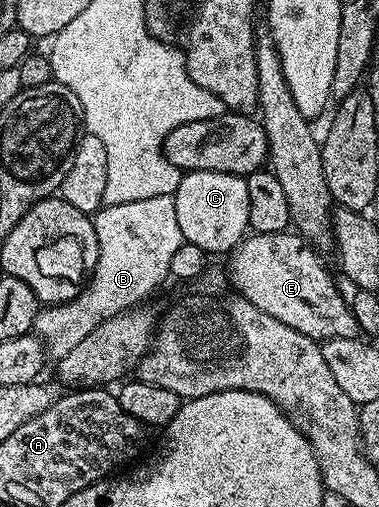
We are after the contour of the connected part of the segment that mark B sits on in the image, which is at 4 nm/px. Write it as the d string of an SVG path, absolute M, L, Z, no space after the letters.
M173 196L160 198L140 198L140 202L120 202L106 204L93 213L94 229L98 239L98 261L94 267L94 275L74 300L67 304L56 304L43 307L34 319L33 331L39 340L44 342L47 353L54 358L61 358L72 350L79 342L84 342L92 330L102 321L112 318L118 312L141 305L145 296L150 296L170 276L172 257L180 250L183 238L180 234L180 222L176 222L176 202Z

